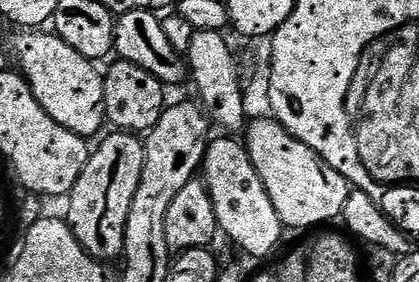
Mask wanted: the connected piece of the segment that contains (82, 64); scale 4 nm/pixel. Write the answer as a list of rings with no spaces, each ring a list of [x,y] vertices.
[[[24,30],[16,40],[16,56],[20,59],[19,71],[34,90],[34,98],[66,130],[85,138],[105,127],[104,78],[93,61],[82,58],[78,50],[70,50],[62,38],[48,30]]]

